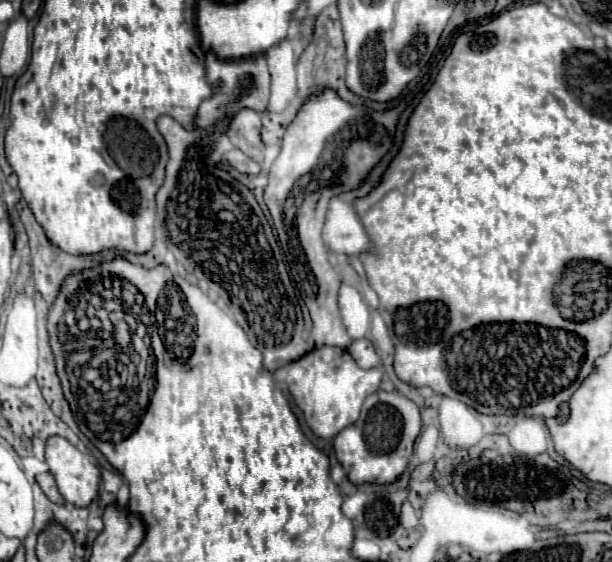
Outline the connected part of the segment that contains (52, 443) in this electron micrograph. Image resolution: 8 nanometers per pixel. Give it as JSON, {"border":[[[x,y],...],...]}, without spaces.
{"border":[[[49,437],[45,461],[57,481],[63,499],[75,507],[87,507],[99,495],[101,471],[75,445],[63,437]]]}

